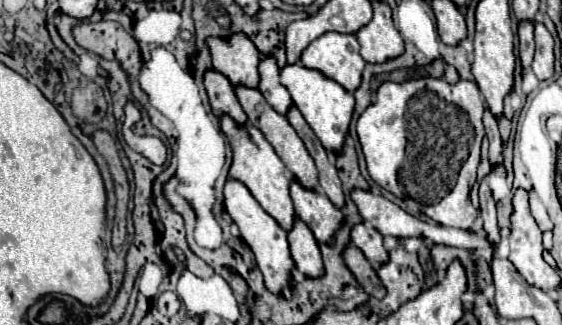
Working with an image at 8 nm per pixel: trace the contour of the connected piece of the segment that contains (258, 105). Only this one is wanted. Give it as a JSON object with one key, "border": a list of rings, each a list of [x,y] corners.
{"border":[[[237,85],[235,87],[235,93],[239,97],[239,103],[243,107],[243,111],[247,113],[249,121],[265,135],[265,139],[271,143],[271,147],[275,149],[275,153],[281,157],[281,161],[285,163],[285,167],[299,179],[301,185],[309,187],[309,189],[315,189],[317,187],[317,169],[315,169],[315,163],[311,159],[311,155],[307,153],[303,141],[299,139],[299,135],[295,133],[295,129],[289,125],[287,117],[277,113],[261,95],[259,89],[251,89],[251,87],[245,87],[245,85]]]}

